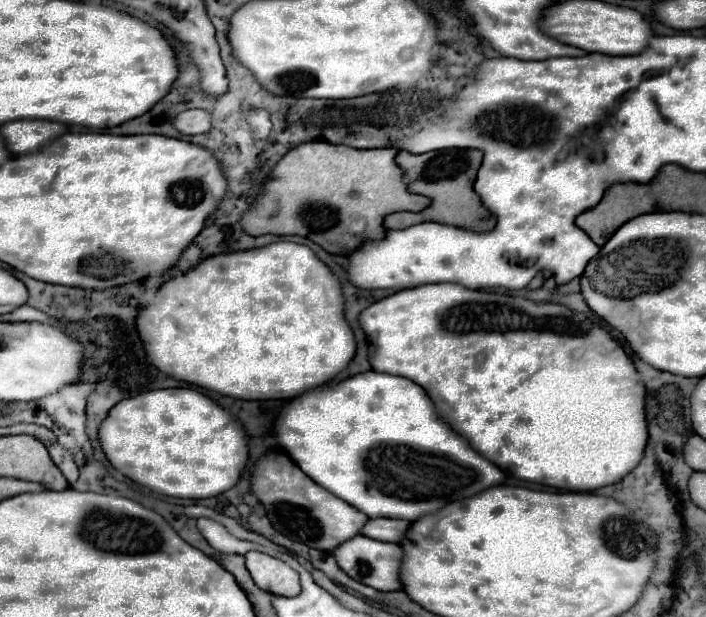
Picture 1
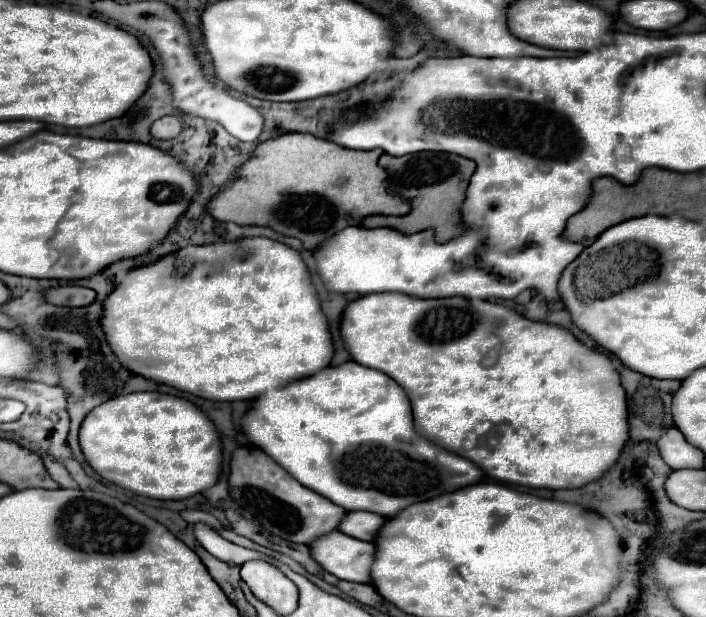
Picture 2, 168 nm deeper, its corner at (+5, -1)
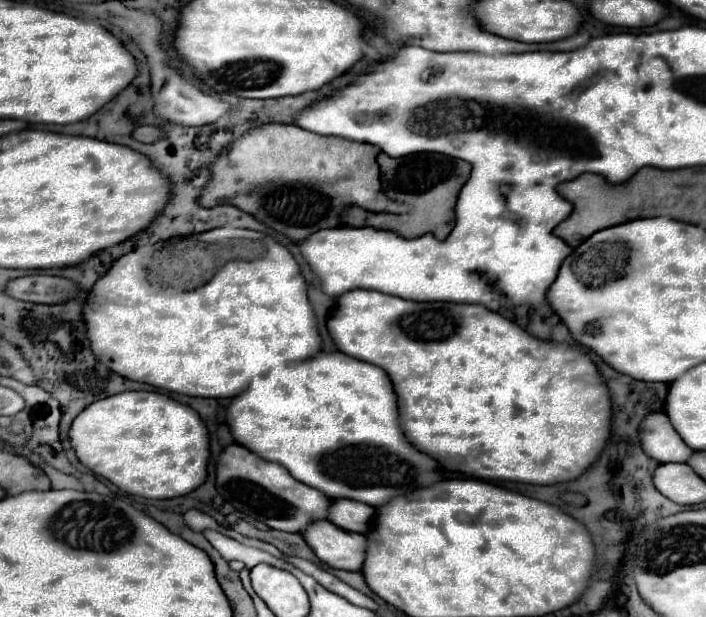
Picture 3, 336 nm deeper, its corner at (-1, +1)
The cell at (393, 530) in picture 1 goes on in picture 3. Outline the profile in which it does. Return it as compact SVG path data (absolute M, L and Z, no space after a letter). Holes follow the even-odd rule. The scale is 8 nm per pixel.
M337 498L337 500L331 500L331 504L329 504L327 520L343 530L349 530L349 532L361 530L361 534L365 534L369 530L369 522L371 522L373 514L375 514L375 508L371 508L363 502Z

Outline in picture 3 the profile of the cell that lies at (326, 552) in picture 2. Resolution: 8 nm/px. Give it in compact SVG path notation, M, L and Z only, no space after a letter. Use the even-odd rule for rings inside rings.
M319 520L311 522L311 526L301 532L301 536L317 554L317 558L331 568L361 570L367 544L363 534L339 530L335 524Z

